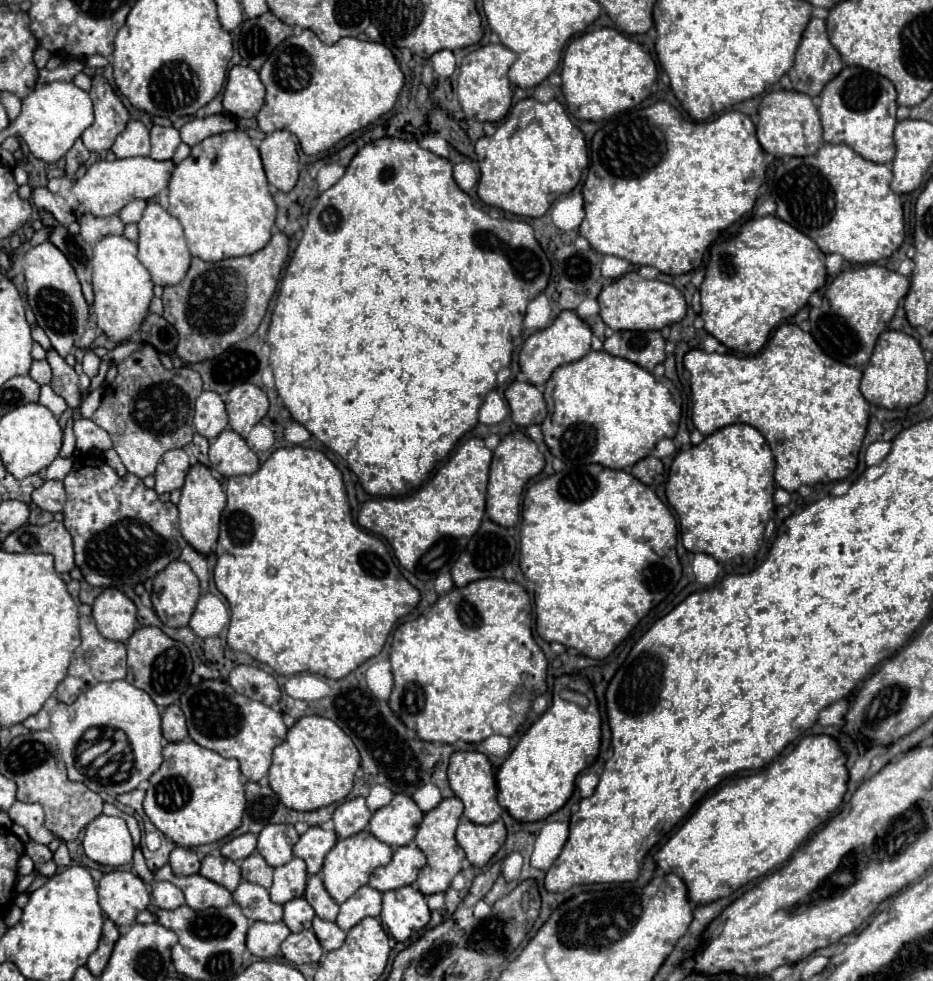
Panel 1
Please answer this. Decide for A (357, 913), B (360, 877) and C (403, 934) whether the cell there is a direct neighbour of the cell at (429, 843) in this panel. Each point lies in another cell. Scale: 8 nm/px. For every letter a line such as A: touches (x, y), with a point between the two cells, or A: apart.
A: apart
B: apart
C: touches (420, 891)

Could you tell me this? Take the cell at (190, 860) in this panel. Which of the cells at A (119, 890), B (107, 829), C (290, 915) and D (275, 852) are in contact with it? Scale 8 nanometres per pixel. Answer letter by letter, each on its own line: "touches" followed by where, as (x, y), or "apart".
A: apart
B: apart
C: apart
D: apart

